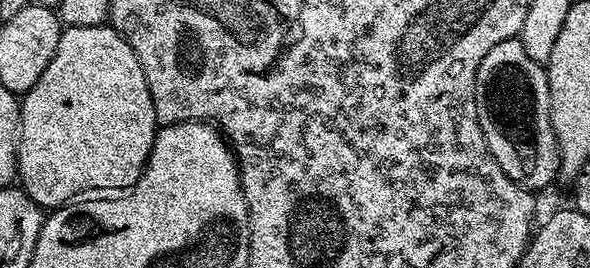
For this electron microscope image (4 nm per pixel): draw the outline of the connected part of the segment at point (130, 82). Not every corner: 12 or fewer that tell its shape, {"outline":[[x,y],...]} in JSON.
{"outline":[[63,28],[21,98],[43,210],[129,191],[159,131],[138,54]]}

